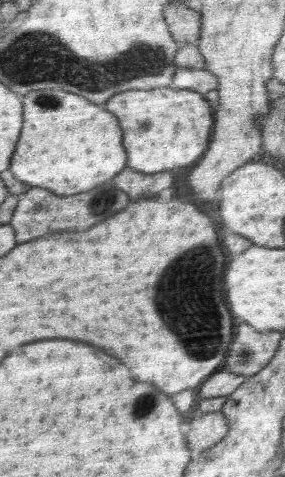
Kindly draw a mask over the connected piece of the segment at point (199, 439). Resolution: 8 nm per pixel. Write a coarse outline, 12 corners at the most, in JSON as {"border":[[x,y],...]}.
{"border":[[219,409],[194,418],[187,434],[195,456],[225,438]]}

